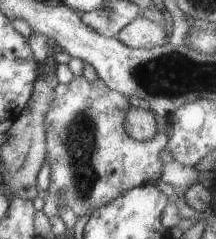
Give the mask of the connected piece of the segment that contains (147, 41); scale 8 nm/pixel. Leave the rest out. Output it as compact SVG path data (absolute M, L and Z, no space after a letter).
M139 16L113 38L134 49L152 49L169 43L170 25L159 25Z

